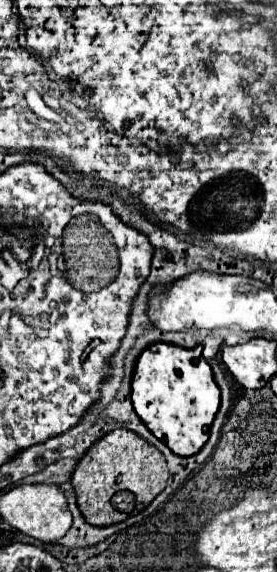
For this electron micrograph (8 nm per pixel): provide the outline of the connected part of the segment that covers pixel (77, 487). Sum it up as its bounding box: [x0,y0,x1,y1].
[71,429,167,527]

